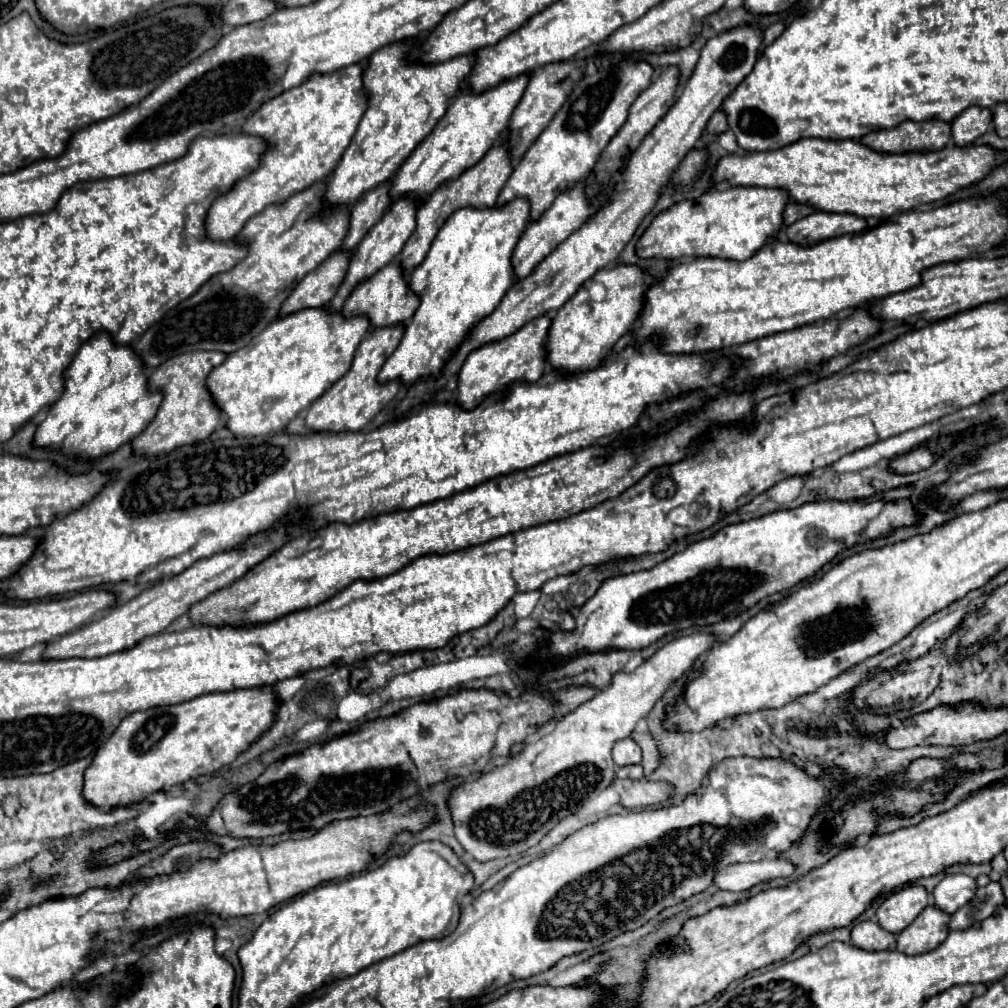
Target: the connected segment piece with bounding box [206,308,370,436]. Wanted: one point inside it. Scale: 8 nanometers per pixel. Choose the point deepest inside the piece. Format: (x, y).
(259, 389)

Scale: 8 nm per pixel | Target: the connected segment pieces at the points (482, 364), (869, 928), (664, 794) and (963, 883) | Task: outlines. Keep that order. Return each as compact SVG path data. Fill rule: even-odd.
M538 316L524 324L520 330L514 334L494 340L488 344L482 344L480 348L472 350L468 358L464 360L460 372L458 372L458 394L456 394L456 404L462 410L474 410L478 404L484 402L484 398L494 396L496 392L502 392L506 386L514 382L536 382L546 368L546 350L544 350L544 340L550 328L550 318L548 316Z
M872 920L858 922L852 928L852 934L850 936L852 936L852 944L858 946L858 948L862 948L862 950L876 952L876 950L894 950L896 948L894 934L886 932L884 928L880 928Z
M616 780L614 790L620 794L620 804L624 808L646 808L662 804L674 794L670 782L650 782L650 780Z
M946 874L934 888L934 906L946 914L962 908L976 894L976 880L966 874Z

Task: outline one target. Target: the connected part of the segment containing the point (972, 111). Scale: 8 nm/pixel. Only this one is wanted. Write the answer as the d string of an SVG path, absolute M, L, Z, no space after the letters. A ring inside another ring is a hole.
M970 106L966 112L962 112L958 118L952 120L952 142L954 146L970 146L978 136L982 136L988 130L988 110ZM964 130L966 134L960 134Z

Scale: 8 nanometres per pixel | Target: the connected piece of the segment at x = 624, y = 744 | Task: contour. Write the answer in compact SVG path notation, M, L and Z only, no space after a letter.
M624 738L624 740L618 740L616 746L614 746L614 764L616 766L628 766L628 764L640 764L642 760L642 752L640 752L640 746L632 740L632 738Z

